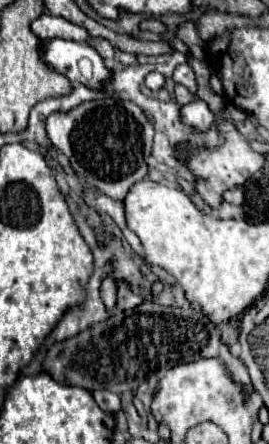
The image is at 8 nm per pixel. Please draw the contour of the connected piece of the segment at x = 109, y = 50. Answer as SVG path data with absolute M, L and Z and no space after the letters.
M90 38L86 44L96 44L96 50L98 50L98 54L102 54L104 60L114 58L114 48L106 40L102 40L102 38Z

